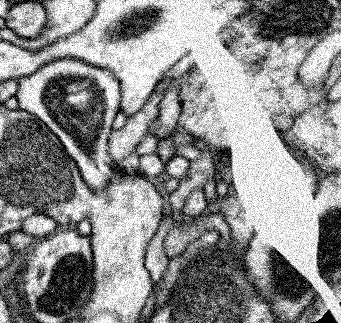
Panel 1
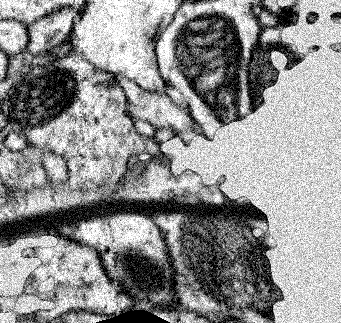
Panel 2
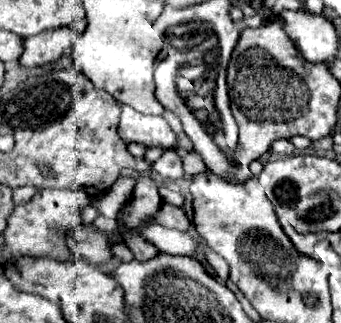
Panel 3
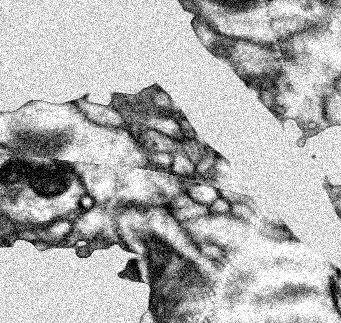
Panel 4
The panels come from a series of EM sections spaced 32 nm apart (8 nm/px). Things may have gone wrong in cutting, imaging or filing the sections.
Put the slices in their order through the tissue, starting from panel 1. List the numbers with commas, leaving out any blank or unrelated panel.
1, 4, 2, 3

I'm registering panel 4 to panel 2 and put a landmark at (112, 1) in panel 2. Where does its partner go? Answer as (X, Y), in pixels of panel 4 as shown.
(304, 301)

